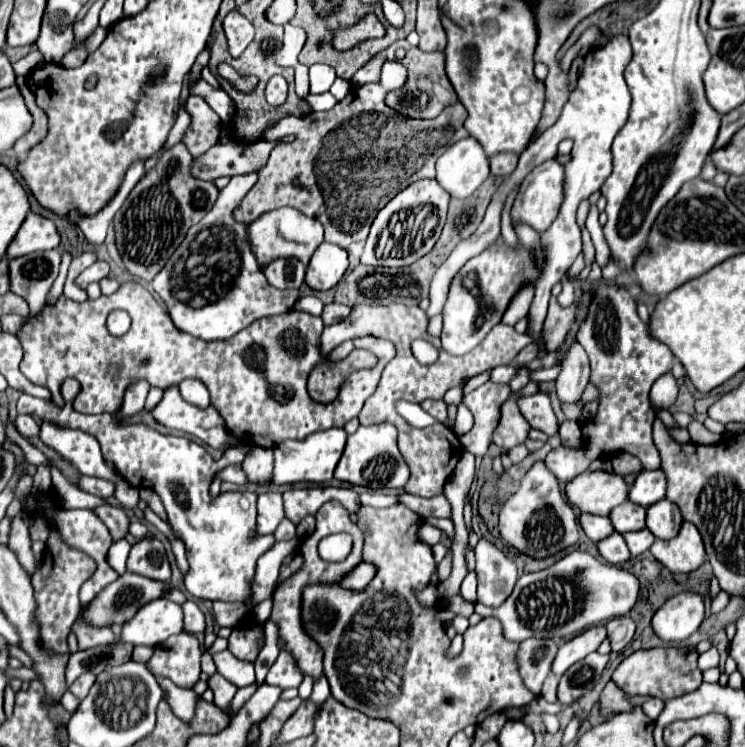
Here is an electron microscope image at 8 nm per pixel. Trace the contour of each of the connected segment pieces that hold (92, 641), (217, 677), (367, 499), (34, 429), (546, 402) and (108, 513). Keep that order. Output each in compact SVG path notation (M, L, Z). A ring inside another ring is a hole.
M76 621L72 631L78 637L80 649L92 649L98 645L114 645L112 629L94 629L92 625L86 625L84 621Z
M214 673L208 679L208 685L210 685L212 693L214 693L214 705L218 705L220 709L226 709L230 705L230 701L232 701L234 693L236 693L236 687L230 681L226 681L220 673Z
M381 487L380 489L370 489L360 495L363 506L374 506L384 508L395 505L398 502L398 492Z
M18 415L18 417L16 417L16 429L20 431L22 437L34 437L34 435L38 435L38 431L40 431L40 427L38 427L38 423L34 421L32 415Z
M539 391L534 395L522 396L518 399L518 407L534 429L542 429L549 437L558 432L558 421L547 393Z
M100 505L94 509L94 513L108 525L113 542L124 539L124 535L128 533L128 527L130 527L130 517L124 509L112 507L112 505Z

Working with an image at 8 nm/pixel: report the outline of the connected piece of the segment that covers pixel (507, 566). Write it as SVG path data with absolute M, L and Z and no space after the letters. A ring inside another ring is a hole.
M488 539L476 545L476 575L478 575L478 603L502 605L518 581L516 563Z

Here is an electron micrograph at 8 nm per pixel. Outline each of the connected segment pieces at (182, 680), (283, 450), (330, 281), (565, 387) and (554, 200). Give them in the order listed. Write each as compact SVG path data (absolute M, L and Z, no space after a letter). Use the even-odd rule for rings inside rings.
M178 633L168 637L156 647L148 669L154 675L164 675L172 679L182 689L192 689L200 679L200 643L190 633Z
M328 429L316 431L302 441L288 439L274 447L274 471L268 479L270 485L286 485L286 483L328 483L334 475L334 469L342 457L346 445L346 431L344 429Z
M322 243L306 269L306 283L310 289L326 291L332 289L348 269L348 255L342 247L332 243Z
M576 339L572 341L570 349L560 357L558 365L560 365L560 373L556 379L556 393L560 401L572 403L580 399L584 387L588 385L588 377L590 377L586 351Z
M548 159L538 167L534 167L522 181L520 193L512 207L512 221L524 221L538 233L544 233L558 215L562 201L564 201L564 165L558 163L556 159Z

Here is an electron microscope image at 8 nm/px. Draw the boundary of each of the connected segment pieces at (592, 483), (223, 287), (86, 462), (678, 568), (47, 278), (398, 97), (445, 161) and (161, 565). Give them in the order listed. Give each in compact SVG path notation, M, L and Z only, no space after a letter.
M584 471L566 483L568 501L592 515L610 515L610 509L628 499L626 493L626 481L606 471Z
M256 171L232 177L228 187L220 191L214 209L210 209L198 225L190 227L182 245L152 281L152 287L166 303L174 325L198 339L230 339L256 319L290 311L298 299L296 289L280 291L268 285L246 241L246 225L232 217L238 201L252 189L256 179Z
M56 427L56 439L42 439L42 441L54 451L58 451L60 457L72 463L82 475L102 477L112 483L118 483L118 479L122 479L118 477L118 471L108 469L106 461L102 459L98 441L84 431L74 431L74 429L62 431Z
M682 523L680 533L674 539L656 539L652 555L668 567L672 573L690 573L704 563L704 543L694 523Z
M40 251L10 259L10 291L24 297L30 305L30 313L40 313L46 305L46 295L58 277L60 251Z
M408 47L402 63L408 69L408 79L400 89L386 93L384 103L390 109L398 111L404 117L412 117L412 119L434 119L436 115L440 115L442 109L458 101L456 91L446 77L444 53L426 53L426 51L420 51L418 47Z
M472 137L450 145L436 161L436 179L454 199L470 197L488 175L488 157Z
M142 539L140 543L136 543L128 555L128 571L158 581L170 581L172 569L162 541Z

